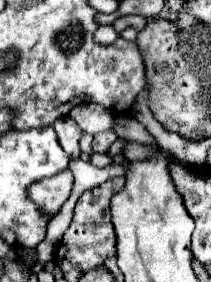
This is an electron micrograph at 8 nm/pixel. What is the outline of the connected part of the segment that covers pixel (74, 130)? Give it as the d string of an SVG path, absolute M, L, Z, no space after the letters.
M59 118L55 124L53 124L55 132L57 132L57 138L59 138L59 144L63 146L63 150L71 156L71 158L77 158L79 156L79 138L81 138L81 128L69 118Z

